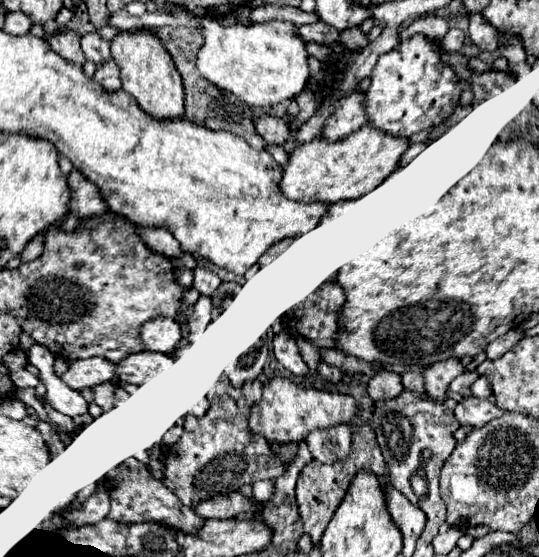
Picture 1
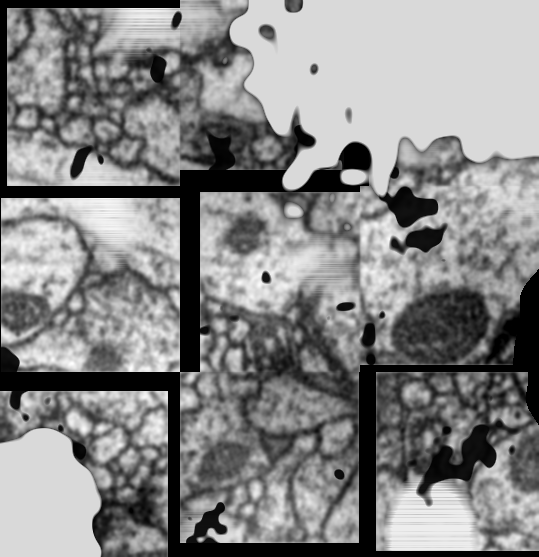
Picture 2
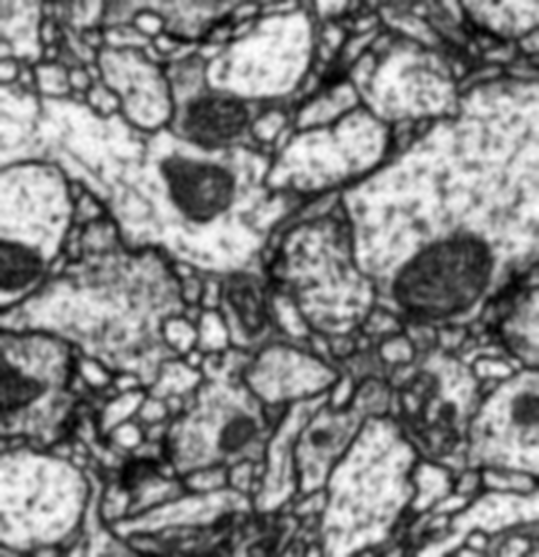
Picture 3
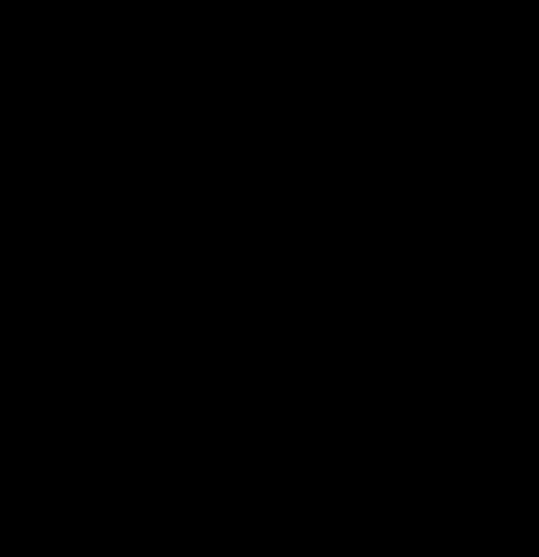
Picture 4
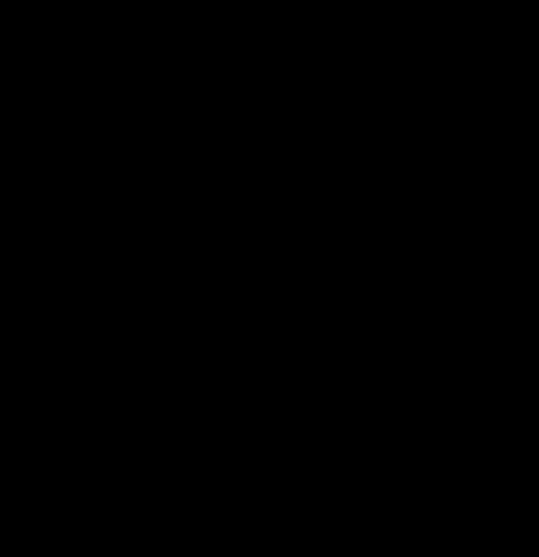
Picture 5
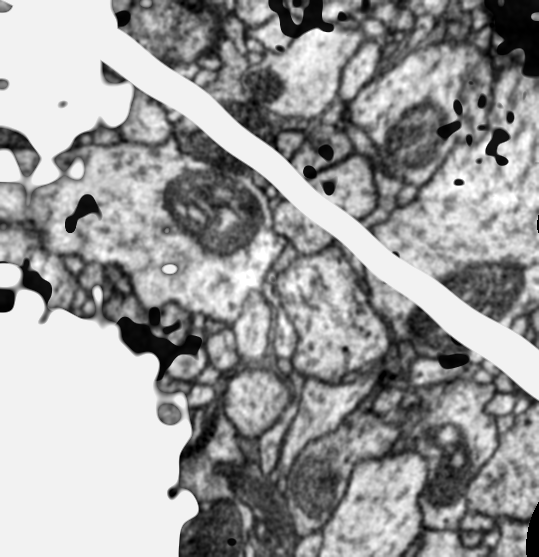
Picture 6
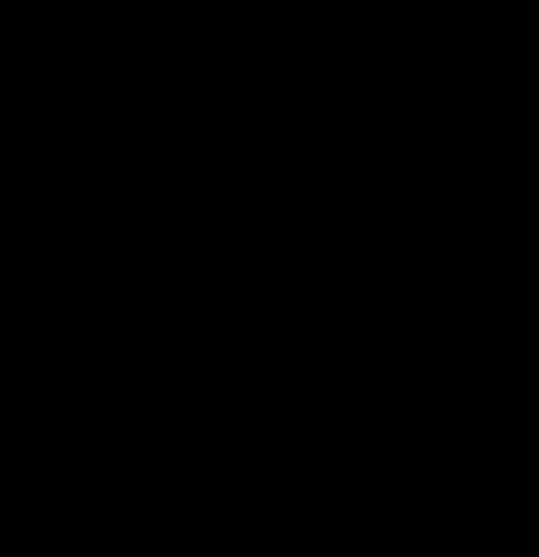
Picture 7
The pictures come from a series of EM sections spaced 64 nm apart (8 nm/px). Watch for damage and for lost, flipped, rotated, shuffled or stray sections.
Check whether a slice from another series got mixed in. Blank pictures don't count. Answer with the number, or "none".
none

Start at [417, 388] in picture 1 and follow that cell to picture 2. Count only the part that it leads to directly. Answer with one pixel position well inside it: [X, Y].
[444, 383]

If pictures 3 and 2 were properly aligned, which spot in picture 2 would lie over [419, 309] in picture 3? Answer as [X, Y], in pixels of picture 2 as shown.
[418, 350]

